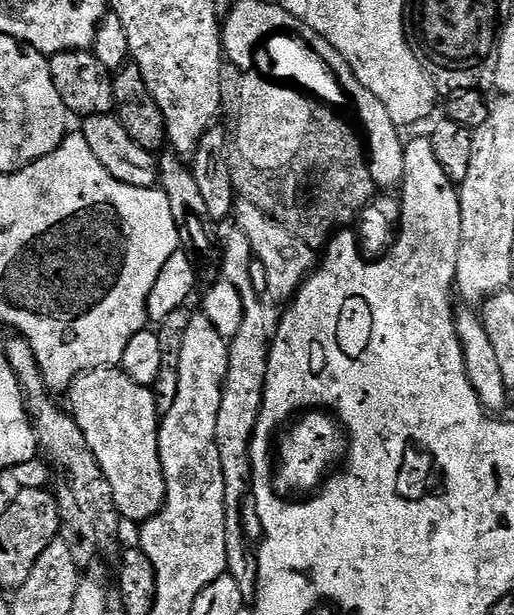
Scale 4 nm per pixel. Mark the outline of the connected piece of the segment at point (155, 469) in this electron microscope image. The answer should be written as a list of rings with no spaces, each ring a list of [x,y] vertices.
[[[104,367],[80,373],[78,379],[71,382],[69,396],[69,412],[75,418],[77,427],[81,427],[85,443],[89,443],[97,463],[101,463],[101,471],[105,471],[109,487],[113,487],[113,499],[119,508],[120,518],[127,520],[128,517],[131,521],[142,523],[158,515],[163,507],[163,500],[167,497],[167,479],[163,474],[159,454],[161,414],[155,402],[154,392],[148,386],[129,379],[129,375],[123,372],[122,368]]]

